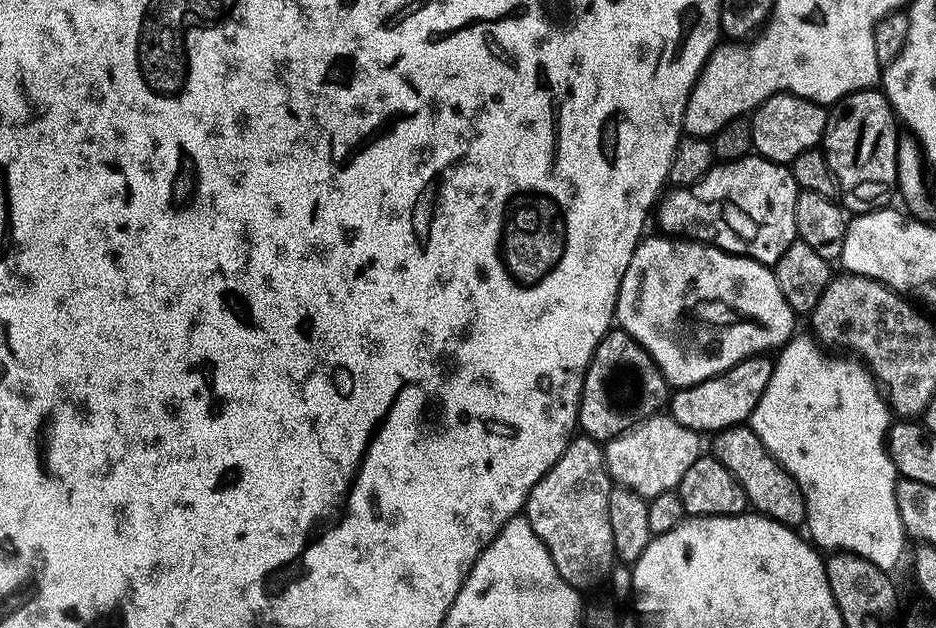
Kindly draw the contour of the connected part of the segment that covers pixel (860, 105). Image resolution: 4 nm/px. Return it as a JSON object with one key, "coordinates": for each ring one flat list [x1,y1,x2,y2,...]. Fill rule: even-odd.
{"coordinates":[[865,86,857,92,849,92,828,112,828,125,824,128,822,151,830,170,836,179,839,199,849,213,876,211,893,203,892,194,897,191,896,171,898,170,898,142,900,136,898,117,892,110,892,103,883,91]]}

